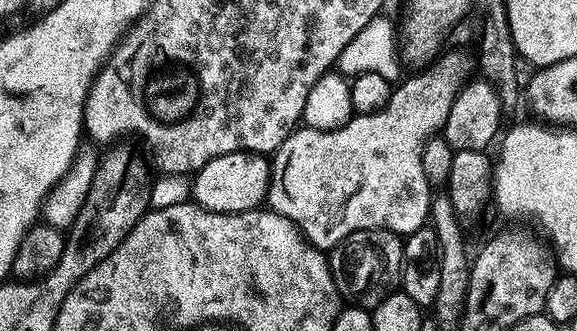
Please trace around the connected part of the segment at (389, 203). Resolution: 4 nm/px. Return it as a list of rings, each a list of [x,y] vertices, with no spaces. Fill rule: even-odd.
[[[450,49],[438,60],[432,62],[430,66],[412,73],[415,74],[412,78],[405,79],[406,77],[404,77],[402,81],[392,89],[389,100],[385,104],[385,108],[381,108],[372,114],[355,114],[346,124],[338,126],[336,130],[314,130],[311,126],[303,126],[302,128],[295,129],[295,131],[276,148],[273,157],[270,159],[271,183],[267,189],[267,197],[265,199],[266,205],[270,207],[270,209],[276,210],[281,216],[288,218],[289,221],[297,226],[301,233],[307,237],[308,242],[312,242],[317,249],[324,252],[329,252],[337,243],[341,240],[345,240],[345,236],[349,236],[358,230],[391,230],[394,234],[406,236],[424,229],[424,227],[428,225],[429,215],[431,213],[433,188],[425,180],[425,168],[421,168],[421,152],[425,148],[425,144],[428,140],[436,137],[436,135],[442,131],[445,120],[449,120],[449,108],[453,108],[453,100],[457,100],[461,88],[467,85],[473,74],[472,55],[470,58],[463,50],[449,50]]]

